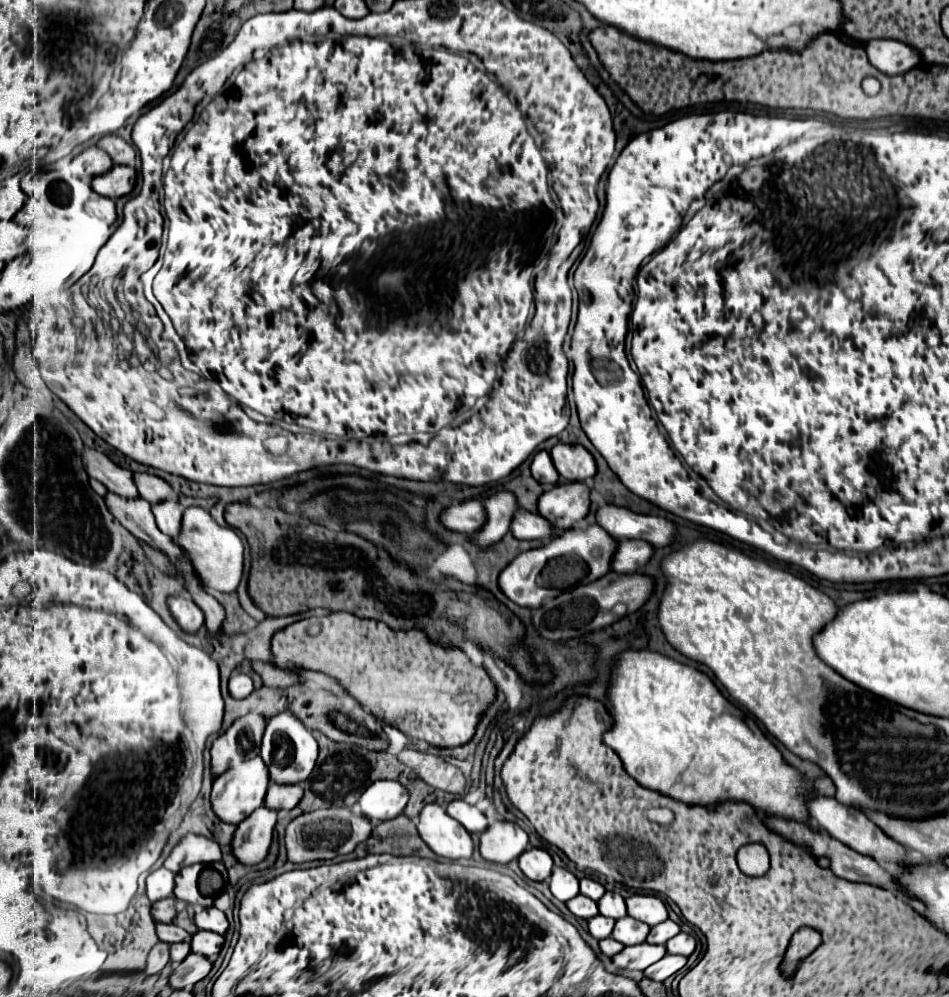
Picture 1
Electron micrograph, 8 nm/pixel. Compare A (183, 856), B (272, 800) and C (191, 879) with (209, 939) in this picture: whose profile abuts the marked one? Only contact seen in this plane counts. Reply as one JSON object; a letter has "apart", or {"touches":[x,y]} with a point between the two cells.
{"A":"apart","B":"apart","C":"apart"}

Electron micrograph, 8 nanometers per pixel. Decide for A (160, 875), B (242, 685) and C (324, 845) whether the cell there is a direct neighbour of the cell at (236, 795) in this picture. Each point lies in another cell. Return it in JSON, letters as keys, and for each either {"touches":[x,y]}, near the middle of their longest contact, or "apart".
{"A":"apart","B":"apart","C":"apart"}

